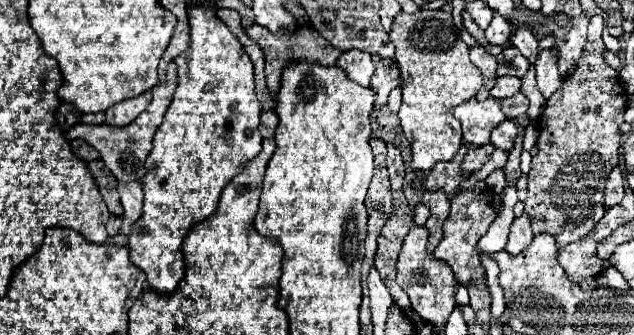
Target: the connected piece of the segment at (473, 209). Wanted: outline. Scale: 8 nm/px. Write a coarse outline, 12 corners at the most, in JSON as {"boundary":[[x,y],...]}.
{"boundary":[[484,181],[450,201],[434,257],[464,287],[486,283],[476,251],[496,219]]}

